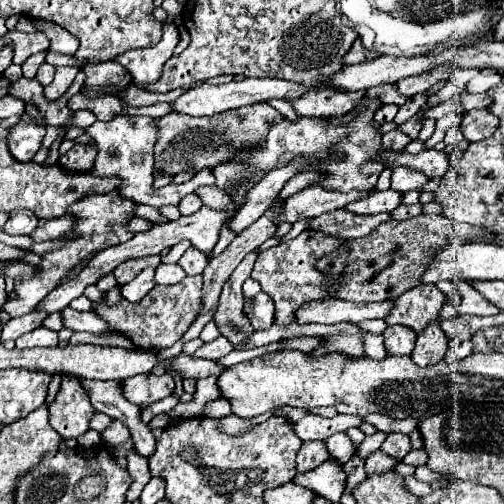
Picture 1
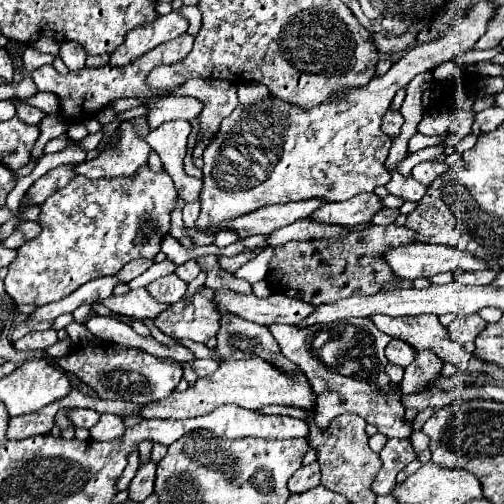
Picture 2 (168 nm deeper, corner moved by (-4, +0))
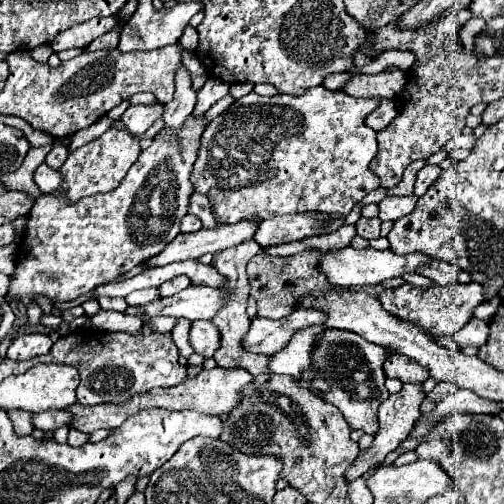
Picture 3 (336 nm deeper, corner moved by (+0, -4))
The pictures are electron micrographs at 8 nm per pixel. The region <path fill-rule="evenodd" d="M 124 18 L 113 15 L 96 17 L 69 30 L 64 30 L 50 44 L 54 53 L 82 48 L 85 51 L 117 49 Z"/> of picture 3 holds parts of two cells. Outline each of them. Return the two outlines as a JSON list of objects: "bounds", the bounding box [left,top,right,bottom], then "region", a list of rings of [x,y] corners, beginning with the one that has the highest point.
[{"bounds":[50,15,124,53],"region":[[[113,15],[110,17],[96,17],[69,30],[64,30],[50,44],[54,53],[60,53],[75,48],[87,48],[93,40],[109,33],[116,26],[122,26],[124,18]]]},{"bounds":[85,26,122,52],"region":[[[116,26],[110,30],[109,33],[99,36],[98,39],[93,40],[90,45],[85,48],[85,51],[96,52],[98,50],[112,50],[117,49],[117,44],[120,39],[120,31],[122,31],[122,26]]]}]

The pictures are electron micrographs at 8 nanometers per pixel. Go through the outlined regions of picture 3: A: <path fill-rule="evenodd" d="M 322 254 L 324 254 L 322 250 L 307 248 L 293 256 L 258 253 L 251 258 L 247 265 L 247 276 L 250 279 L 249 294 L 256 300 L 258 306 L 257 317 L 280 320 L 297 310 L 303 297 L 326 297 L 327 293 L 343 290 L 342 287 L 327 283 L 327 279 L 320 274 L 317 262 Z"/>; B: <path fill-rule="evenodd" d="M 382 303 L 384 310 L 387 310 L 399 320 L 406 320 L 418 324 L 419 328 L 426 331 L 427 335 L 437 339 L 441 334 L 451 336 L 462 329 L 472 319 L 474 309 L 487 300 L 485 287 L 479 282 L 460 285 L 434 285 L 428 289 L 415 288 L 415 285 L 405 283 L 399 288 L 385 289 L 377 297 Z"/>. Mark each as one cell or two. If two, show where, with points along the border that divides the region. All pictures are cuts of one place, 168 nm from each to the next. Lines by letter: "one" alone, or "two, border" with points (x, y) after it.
A: one
B: one

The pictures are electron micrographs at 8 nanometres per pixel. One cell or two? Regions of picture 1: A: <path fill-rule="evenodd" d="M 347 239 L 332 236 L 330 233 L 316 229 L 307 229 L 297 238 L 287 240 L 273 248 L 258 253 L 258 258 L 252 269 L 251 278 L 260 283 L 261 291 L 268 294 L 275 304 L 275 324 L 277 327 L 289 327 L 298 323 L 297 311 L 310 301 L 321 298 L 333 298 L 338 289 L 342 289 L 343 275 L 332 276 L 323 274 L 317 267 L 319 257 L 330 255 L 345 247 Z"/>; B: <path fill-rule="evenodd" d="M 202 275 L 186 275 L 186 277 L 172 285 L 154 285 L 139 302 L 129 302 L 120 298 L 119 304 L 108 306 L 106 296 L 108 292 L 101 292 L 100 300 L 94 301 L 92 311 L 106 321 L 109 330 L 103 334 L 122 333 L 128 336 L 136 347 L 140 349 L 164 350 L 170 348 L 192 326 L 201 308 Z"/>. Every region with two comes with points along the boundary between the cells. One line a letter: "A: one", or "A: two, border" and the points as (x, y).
A: one
B: one

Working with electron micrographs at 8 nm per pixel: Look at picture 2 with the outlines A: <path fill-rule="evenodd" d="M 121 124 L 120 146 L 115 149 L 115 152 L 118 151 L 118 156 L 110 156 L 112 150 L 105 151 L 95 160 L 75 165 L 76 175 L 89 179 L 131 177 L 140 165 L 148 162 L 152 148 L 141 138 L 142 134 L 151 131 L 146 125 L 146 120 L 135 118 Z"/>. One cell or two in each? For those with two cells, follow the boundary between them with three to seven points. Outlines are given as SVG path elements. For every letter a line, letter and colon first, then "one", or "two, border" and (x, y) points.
A: one

